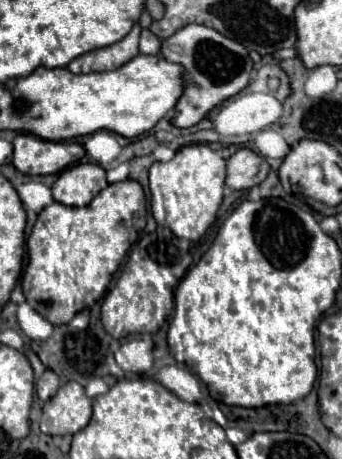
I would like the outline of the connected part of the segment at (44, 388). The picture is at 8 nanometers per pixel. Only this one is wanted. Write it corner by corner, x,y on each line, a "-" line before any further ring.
47,369
43,373
43,377
39,379
39,383
37,383
37,395
39,395
39,399
41,401
51,399
57,393
57,389
59,389
59,377
53,371

